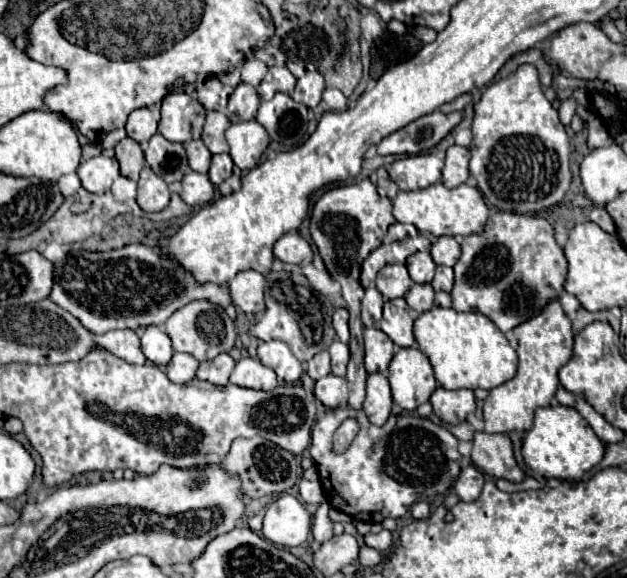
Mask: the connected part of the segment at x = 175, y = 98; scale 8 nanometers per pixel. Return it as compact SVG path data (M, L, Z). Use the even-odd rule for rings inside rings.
M170 93L162 101L158 133L176 143L188 143L202 135L206 109L184 93Z

